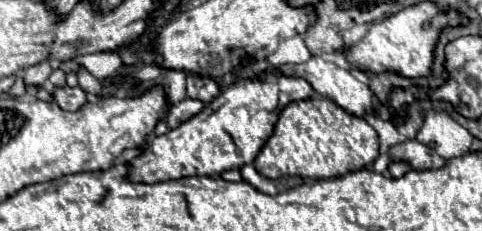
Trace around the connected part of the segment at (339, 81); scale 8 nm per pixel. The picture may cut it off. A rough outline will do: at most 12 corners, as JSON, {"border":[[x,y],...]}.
{"border":[[312,57],[304,65],[268,67],[298,75],[344,111],[368,117],[378,105],[368,85]]}

